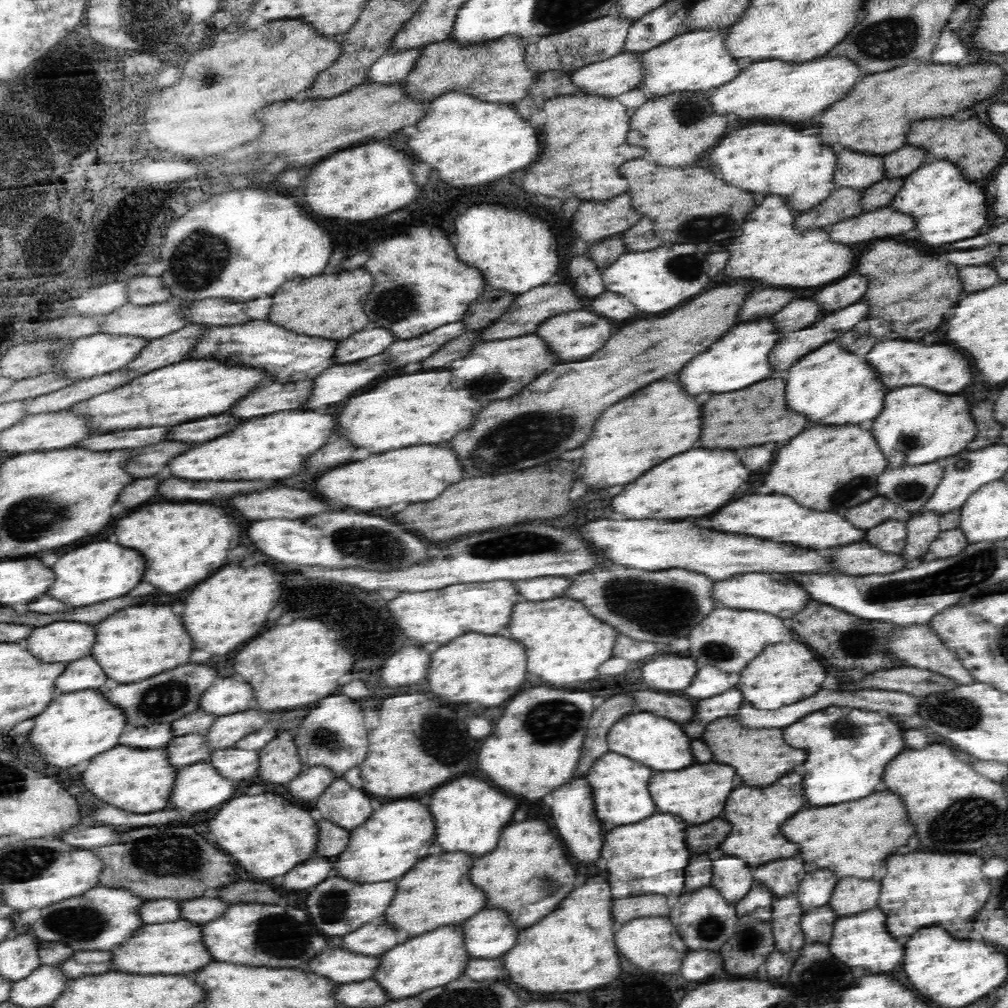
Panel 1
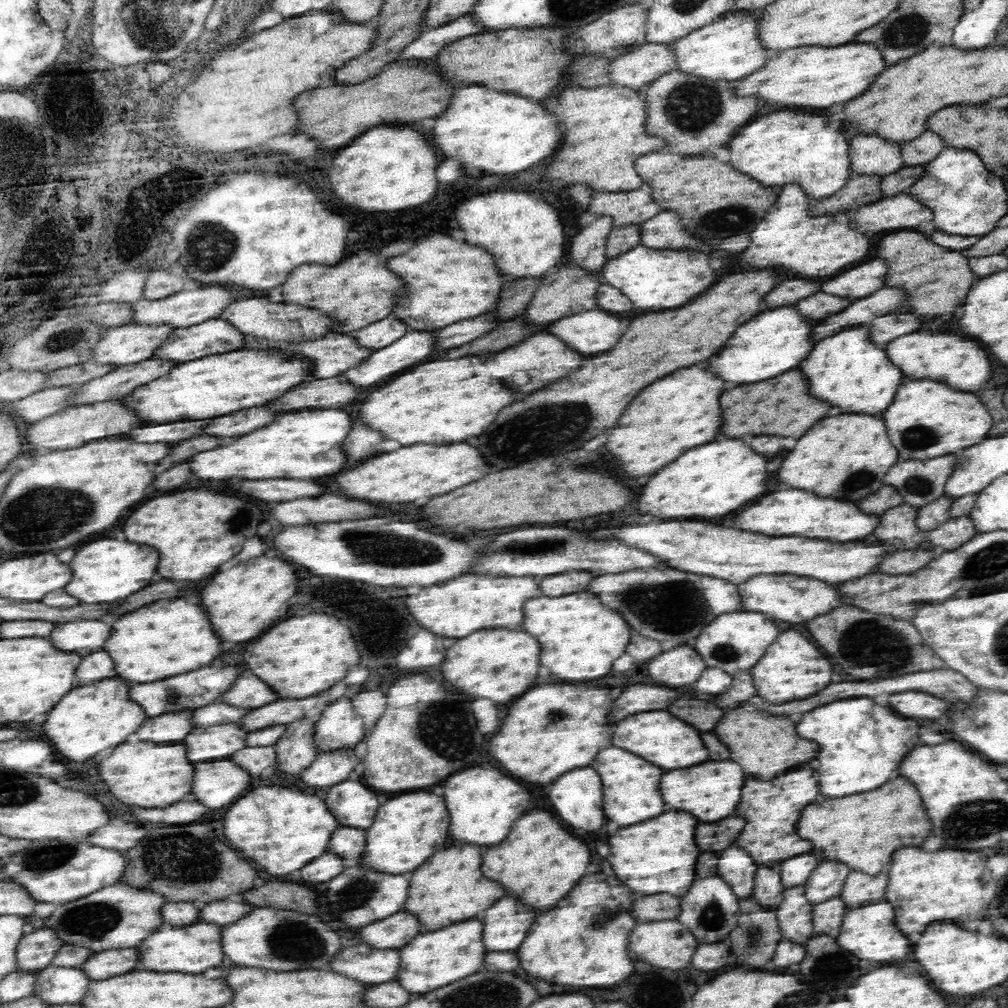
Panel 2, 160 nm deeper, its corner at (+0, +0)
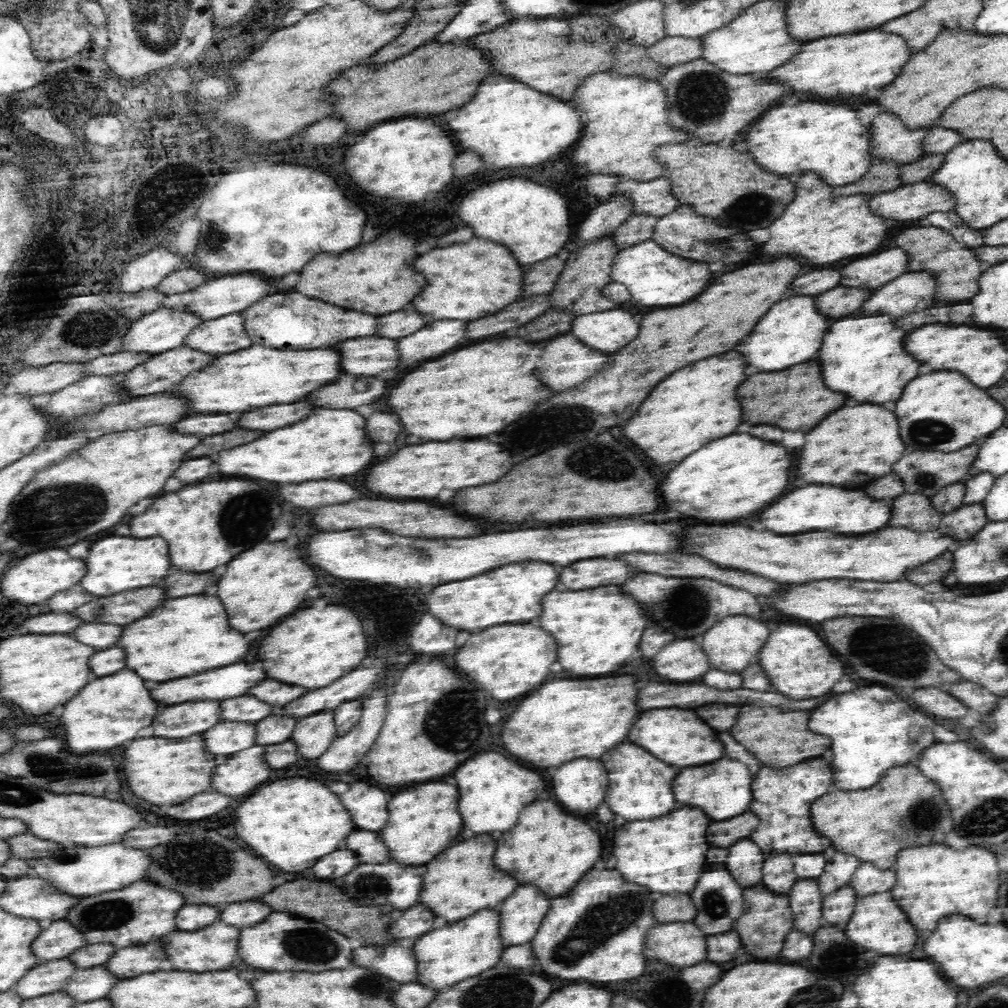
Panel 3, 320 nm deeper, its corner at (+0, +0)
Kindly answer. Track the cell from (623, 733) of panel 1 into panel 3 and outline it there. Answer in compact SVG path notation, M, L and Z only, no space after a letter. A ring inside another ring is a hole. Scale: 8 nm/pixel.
M660 708L660 710L644 712L632 726L628 740L646 748L662 762L680 768L714 762L724 756L724 746L718 740L716 732L710 730L710 726L706 726L700 718L696 718L692 710L684 710L684 708Z

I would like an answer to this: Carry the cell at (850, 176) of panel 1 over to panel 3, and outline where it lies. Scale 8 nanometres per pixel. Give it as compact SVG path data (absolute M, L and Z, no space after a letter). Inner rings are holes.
M878 113L870 125L870 153L874 160L892 160L899 166L923 158L922 140L938 126L938 122L923 129L906 129L894 114Z

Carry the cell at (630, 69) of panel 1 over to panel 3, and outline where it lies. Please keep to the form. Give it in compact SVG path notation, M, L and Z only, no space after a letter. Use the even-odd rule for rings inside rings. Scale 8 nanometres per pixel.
M667 36L648 48L648 55L660 65L672 68L699 57L699 38Z

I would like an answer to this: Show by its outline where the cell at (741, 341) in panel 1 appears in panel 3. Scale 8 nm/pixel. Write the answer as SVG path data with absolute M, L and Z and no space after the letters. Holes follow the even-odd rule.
M792 296L782 302L776 302L770 308L770 312L756 324L752 334L746 336L746 340L736 346L736 350L742 352L744 358L748 360L746 374L750 376L754 372L776 372L817 358L829 325L830 320L827 316L818 311L814 296L806 296L806 298Z

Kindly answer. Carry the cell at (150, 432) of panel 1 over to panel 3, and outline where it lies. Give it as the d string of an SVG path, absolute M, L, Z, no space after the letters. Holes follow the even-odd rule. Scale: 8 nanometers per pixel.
M196 414L190 418L184 418L174 424L176 432L180 434L220 434L226 430L232 430L238 424L238 414Z

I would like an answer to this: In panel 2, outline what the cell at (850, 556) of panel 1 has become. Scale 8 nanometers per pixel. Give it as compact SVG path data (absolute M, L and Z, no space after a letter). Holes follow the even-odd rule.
M921 548L914 550L895 550L882 558L882 572L892 574L892 576L904 576L912 574L920 568L924 568L930 560L934 558L932 551L926 551Z

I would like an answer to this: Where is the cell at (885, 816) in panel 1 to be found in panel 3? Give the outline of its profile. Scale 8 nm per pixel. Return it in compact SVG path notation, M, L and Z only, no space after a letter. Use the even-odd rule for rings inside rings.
M914 764L908 766L896 766L894 770L888 770L880 782L876 782L868 790L858 792L828 792L820 796L812 804L812 820L816 830L832 840L832 846L838 852L854 854L862 862L872 862L878 868L890 868L890 864L896 862L898 850L910 848L910 846L924 846L924 844L940 844L944 842L946 834L954 830L954 820L950 818L950 806L942 802L942 794L938 794L938 786L930 782L928 778L922 778L918 774L918 768ZM896 826L900 826L906 834L896 834Z

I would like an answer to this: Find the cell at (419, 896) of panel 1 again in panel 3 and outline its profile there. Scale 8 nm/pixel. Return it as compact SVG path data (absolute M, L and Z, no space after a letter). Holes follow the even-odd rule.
M482 834L458 842L456 846L450 846L442 854L438 854L434 860L426 864L428 870L424 874L424 888L420 894L420 902L430 906L436 916L446 918L448 922L458 922L482 908L494 908L498 902L506 900L516 890L518 882L514 882L510 874L494 870L492 862L494 850L496 840L490 838L490 834Z

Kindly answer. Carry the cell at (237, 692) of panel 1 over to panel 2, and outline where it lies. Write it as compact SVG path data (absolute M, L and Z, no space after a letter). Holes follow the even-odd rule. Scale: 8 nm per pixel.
M254 676L238 678L238 682L234 682L234 686L220 697L218 701L240 708L253 709L278 701L278 698L274 698L274 692L264 682L258 682L258 678Z

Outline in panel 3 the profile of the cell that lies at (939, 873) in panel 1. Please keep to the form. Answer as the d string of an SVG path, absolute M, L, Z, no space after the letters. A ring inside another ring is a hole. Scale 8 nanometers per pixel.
M934 844L934 846L916 846L916 848L904 848L898 852L896 862L896 886L892 888L892 894L910 918L910 922L920 930L934 930L938 920L950 914L966 914L976 922L986 922L986 916L992 906L996 906L998 898L998 886L1000 882L1000 868L998 860L992 852L980 846L972 846L966 850L954 850L946 844Z

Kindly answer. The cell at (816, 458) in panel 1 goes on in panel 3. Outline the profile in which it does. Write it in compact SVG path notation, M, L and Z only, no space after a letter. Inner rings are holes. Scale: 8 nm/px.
M874 404L842 406L806 434L796 474L808 484L830 484L846 490L866 488L868 480L892 472L904 450L906 446L898 434L898 418L894 418L892 410Z

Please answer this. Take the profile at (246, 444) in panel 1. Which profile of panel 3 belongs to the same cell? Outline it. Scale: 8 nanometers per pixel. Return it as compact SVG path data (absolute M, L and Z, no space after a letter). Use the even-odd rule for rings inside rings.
M318 408L308 418L292 426L284 426L274 432L268 432L246 446L218 452L216 464L218 464L220 474L224 476L248 476L248 478L260 478L268 482L280 482L280 484L298 484L298 482L308 482L308 480L338 480L340 476L352 476L352 474L364 472L376 458L374 444L368 440L364 424L366 424L366 418L354 410Z

